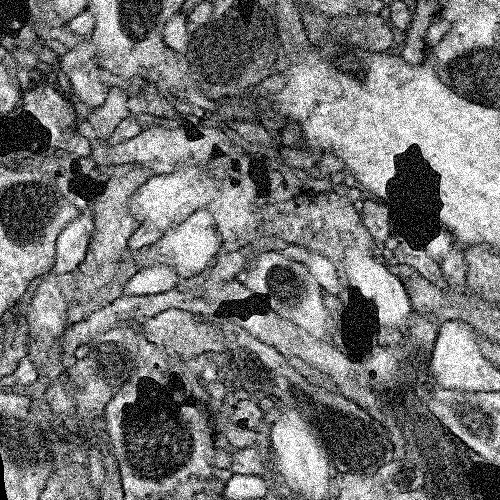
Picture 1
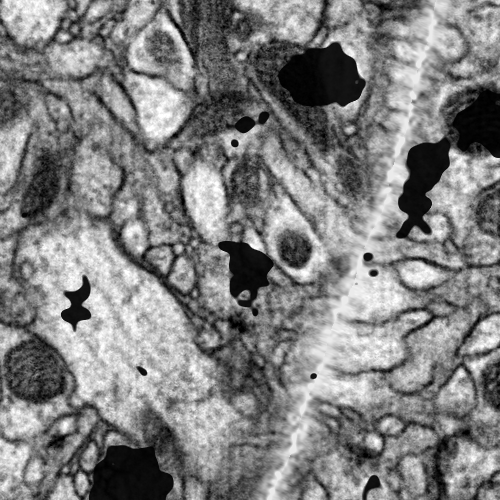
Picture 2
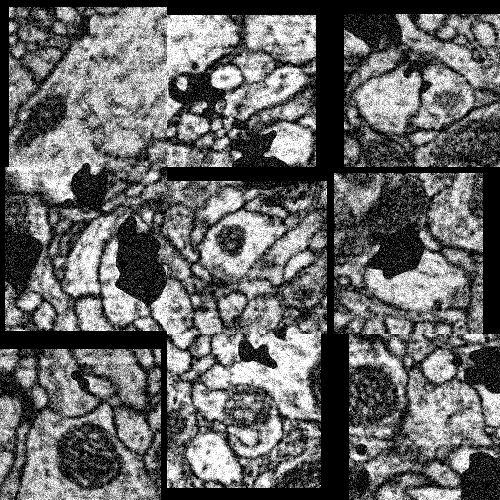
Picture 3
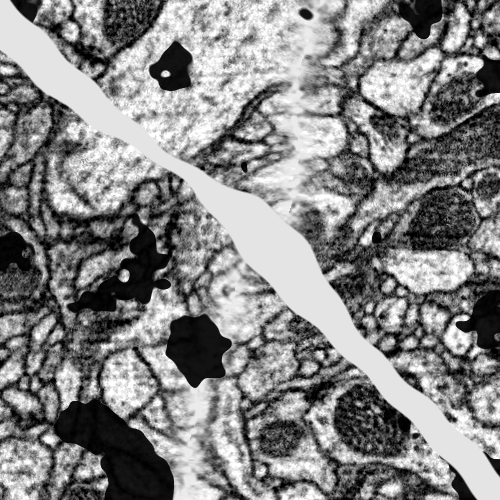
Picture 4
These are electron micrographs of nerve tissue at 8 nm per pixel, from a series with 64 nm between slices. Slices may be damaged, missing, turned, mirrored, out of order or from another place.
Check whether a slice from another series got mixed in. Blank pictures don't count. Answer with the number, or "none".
none

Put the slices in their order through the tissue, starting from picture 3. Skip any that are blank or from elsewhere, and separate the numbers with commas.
3, 2, 1, 4

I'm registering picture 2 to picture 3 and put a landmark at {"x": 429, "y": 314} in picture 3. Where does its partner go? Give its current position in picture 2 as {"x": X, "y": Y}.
{"x": 387, "y": 46}

